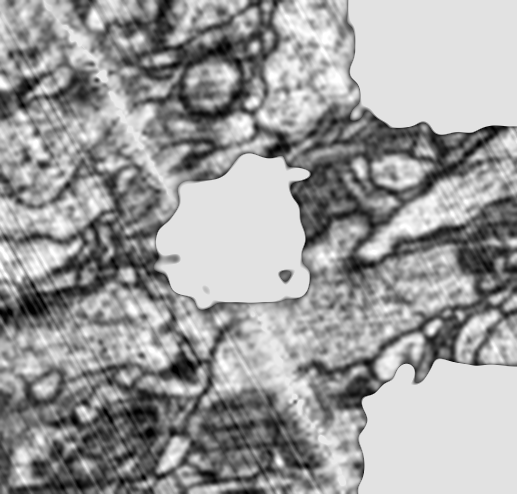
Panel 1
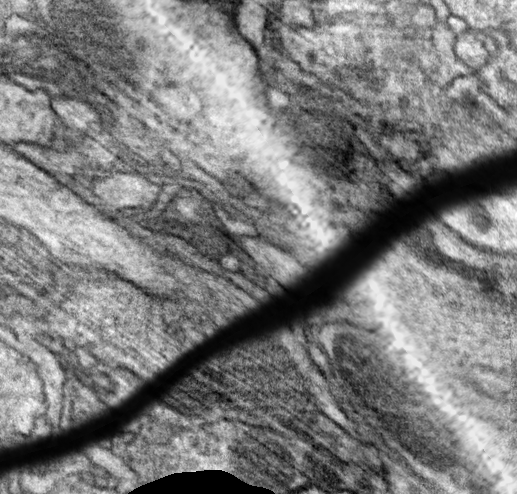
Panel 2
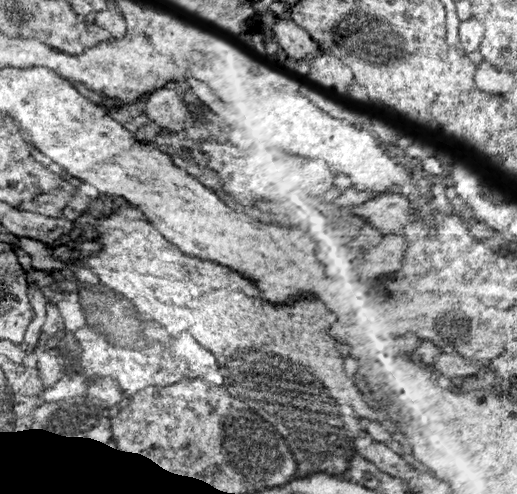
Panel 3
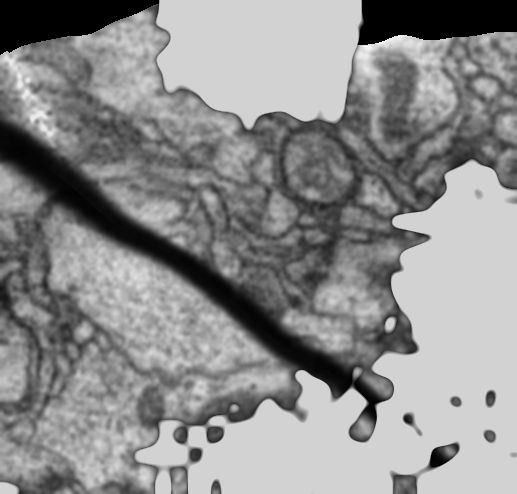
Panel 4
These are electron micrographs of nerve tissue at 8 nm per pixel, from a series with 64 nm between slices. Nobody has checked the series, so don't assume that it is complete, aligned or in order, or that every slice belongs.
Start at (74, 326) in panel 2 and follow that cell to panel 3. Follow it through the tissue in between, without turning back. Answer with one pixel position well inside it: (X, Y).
(281, 363)

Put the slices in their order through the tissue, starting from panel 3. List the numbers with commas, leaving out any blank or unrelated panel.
3, 2, 1, 4

